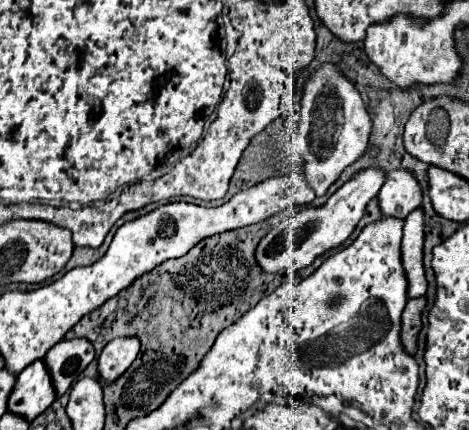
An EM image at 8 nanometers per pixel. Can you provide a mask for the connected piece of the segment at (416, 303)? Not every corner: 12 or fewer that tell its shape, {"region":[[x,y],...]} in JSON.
{"region":[[411,298],[401,318],[401,340],[407,354],[417,352],[421,312],[427,298]]}

